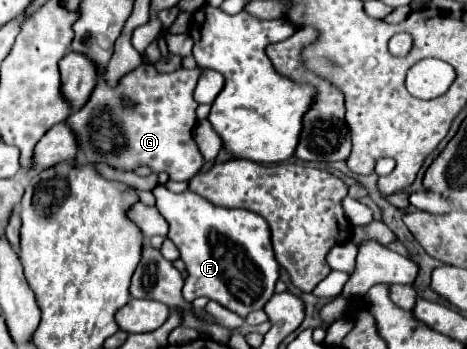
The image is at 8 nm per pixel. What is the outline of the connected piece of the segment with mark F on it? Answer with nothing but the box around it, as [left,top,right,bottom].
[152,184,278,318]

